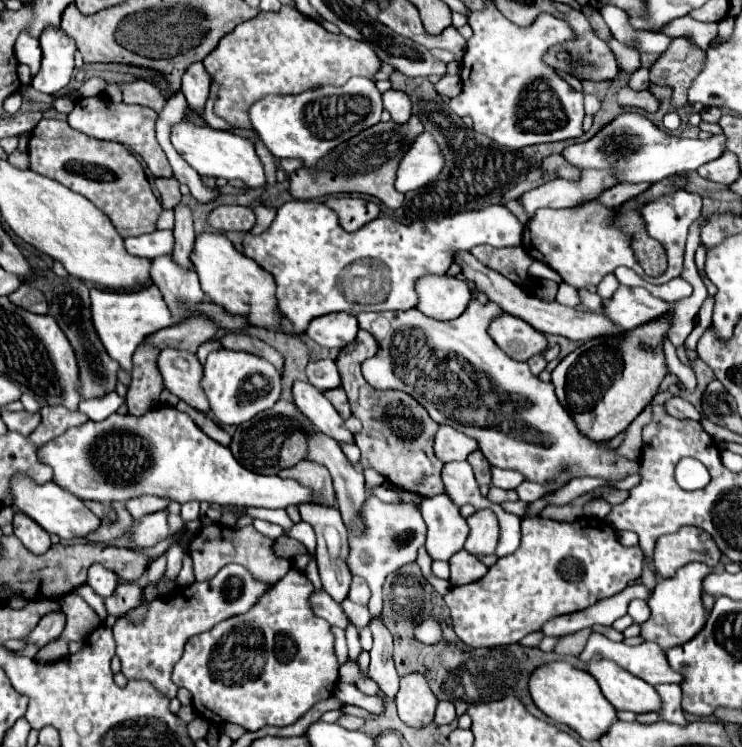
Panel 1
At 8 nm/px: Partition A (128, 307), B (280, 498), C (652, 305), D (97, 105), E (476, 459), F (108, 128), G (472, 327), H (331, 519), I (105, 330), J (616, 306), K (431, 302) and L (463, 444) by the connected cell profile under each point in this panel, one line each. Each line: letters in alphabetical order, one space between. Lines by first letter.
A I
B
C J
D F
E
G
H
K
L

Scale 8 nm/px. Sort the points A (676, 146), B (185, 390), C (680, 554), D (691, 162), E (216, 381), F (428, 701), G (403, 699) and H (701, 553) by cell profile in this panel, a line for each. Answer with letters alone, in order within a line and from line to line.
A D
B
C H
E
F G

